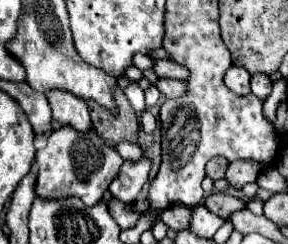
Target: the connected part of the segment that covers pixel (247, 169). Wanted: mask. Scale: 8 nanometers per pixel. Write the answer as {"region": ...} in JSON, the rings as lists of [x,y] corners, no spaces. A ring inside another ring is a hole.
{"region":[[[235,162],[229,164],[227,172],[225,172],[225,180],[229,182],[231,188],[241,190],[245,184],[255,182],[255,176],[259,176],[259,164],[251,164],[251,162]]]}

